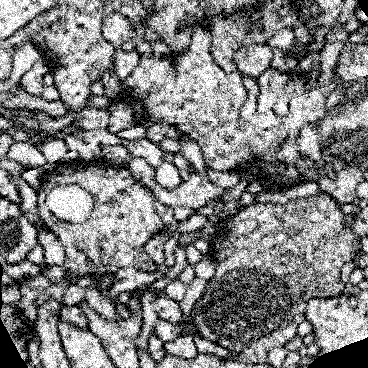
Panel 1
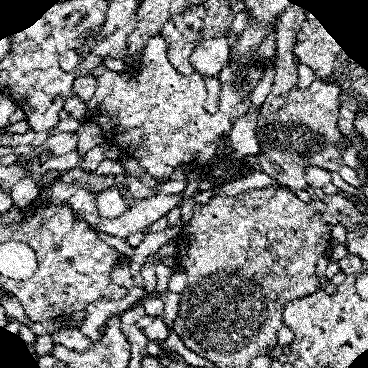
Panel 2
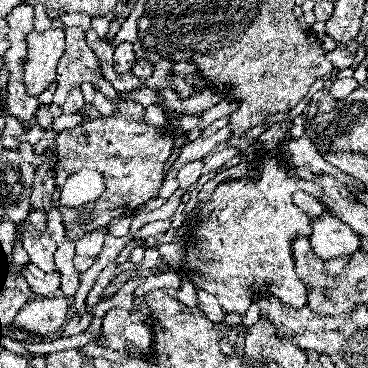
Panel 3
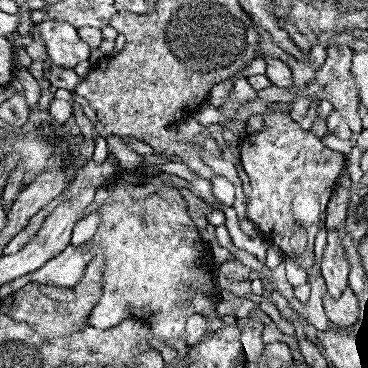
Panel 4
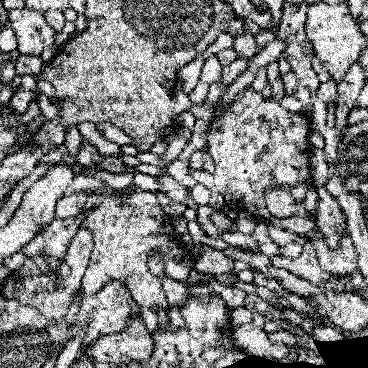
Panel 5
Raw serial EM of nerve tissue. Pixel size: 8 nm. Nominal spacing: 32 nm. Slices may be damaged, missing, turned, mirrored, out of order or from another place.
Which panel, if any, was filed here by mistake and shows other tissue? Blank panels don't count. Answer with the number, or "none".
none

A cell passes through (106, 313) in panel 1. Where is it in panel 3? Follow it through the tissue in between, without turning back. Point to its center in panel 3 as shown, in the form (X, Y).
(74, 103)

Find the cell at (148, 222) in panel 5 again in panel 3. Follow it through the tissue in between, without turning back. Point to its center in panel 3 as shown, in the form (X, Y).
(238, 234)

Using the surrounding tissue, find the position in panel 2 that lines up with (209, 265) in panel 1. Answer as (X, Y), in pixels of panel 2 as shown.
(180, 277)

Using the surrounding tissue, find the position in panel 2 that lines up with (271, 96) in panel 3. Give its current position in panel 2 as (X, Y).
(249, 208)

